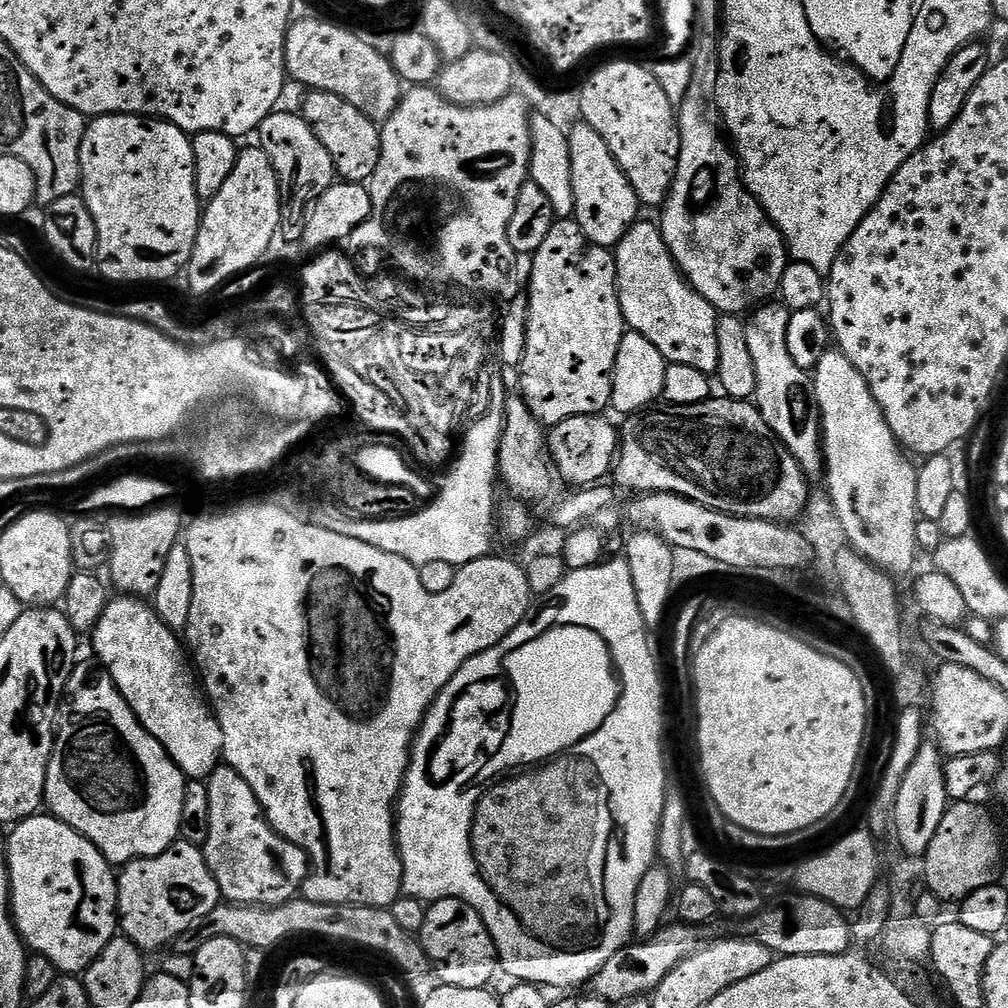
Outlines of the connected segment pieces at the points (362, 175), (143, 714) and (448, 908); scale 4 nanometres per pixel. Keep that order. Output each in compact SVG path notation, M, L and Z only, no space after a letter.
M312 90L307 95L304 108L302 107L304 121L308 123L310 130L314 130L314 134L318 134L318 142L326 146L326 154L330 154L334 162L337 177L349 184L367 185L374 170L378 170L381 125L366 118L362 110L350 106L346 98L338 98L338 94Z
M120 594L109 599L90 633L90 639L92 648L96 651L95 659L104 665L122 698L126 698L126 702L140 719L140 725L168 751L168 757L178 765L188 780L207 781L214 769L221 767L222 764L224 750L222 726L218 726L207 699L198 687L197 677L190 667L190 660L181 637L166 627L155 610L143 599Z
M438 900L429 903L427 909L418 939L437 981L459 988L488 988L498 973L498 957L494 938L478 910L461 900Z

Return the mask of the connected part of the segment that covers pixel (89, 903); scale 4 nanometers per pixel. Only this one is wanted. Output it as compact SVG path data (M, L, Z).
M51 814L27 816L8 836L8 886L12 923L35 955L50 958L57 973L83 974L118 932L118 876L113 865L78 830Z

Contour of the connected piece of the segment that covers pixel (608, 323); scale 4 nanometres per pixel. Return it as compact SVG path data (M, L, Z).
M560 218L553 223L550 234L546 234L546 242L538 246L538 250L531 257L532 273L526 276L526 303L528 306L528 321L526 322L526 346L524 347L524 357L520 363L520 387L519 395L526 402L530 414L539 424L551 426L560 424L566 418L575 416L599 416L612 403L612 371L614 362L618 358L618 346L622 346L622 338L626 331L624 315L618 302L618 290L616 289L616 258L609 249L598 246L590 242L585 236L583 230L576 225L575 219Z

